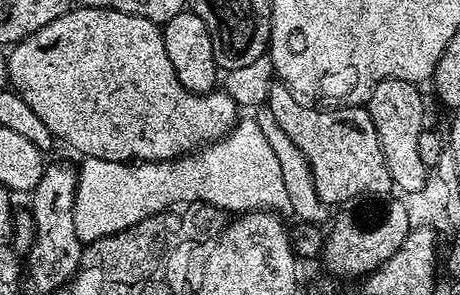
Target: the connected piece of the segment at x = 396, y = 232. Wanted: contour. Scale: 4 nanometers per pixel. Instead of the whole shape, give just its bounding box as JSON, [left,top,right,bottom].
[322,202,412,278]

